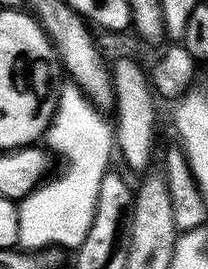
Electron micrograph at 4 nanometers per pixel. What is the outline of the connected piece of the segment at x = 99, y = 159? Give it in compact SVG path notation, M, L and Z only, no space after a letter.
M75 85L59 88L59 99L56 114L46 132L46 142L65 159L64 172L57 179L49 178L33 189L25 199L19 200L20 224L18 225L19 246L24 249L75 249L86 237L90 225L94 221L98 189L104 180L105 171L109 170L108 158L114 155L114 127L111 122L104 120L105 112L94 106L84 96L83 91Z

